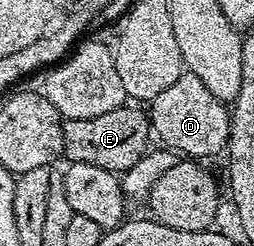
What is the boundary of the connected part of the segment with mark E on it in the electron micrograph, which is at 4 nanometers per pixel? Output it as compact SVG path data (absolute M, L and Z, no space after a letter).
M118 105L98 117L89 119L64 119L59 128L58 143L64 146L68 163L85 163L107 171L123 173L132 168L148 150L150 124L147 114L134 105Z

